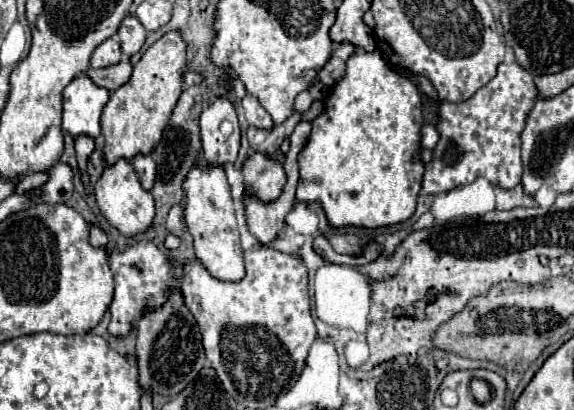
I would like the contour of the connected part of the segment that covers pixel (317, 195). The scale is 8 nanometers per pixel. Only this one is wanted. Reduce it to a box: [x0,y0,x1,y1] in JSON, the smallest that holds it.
[296,51,424,229]

